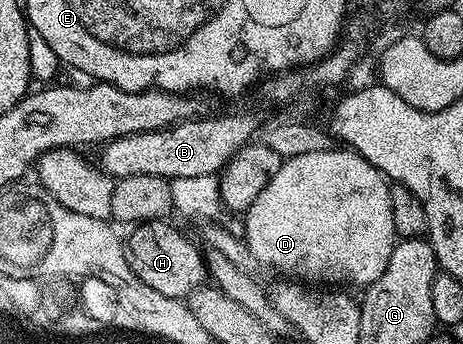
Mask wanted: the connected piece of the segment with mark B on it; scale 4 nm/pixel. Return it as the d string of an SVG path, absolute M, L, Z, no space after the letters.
M230 113L224 117L207 115L192 121L181 121L169 129L157 129L118 137L101 146L103 173L117 179L128 175L156 175L173 179L189 179L195 175L218 175L230 162L232 155L255 140L260 120L254 113Z

